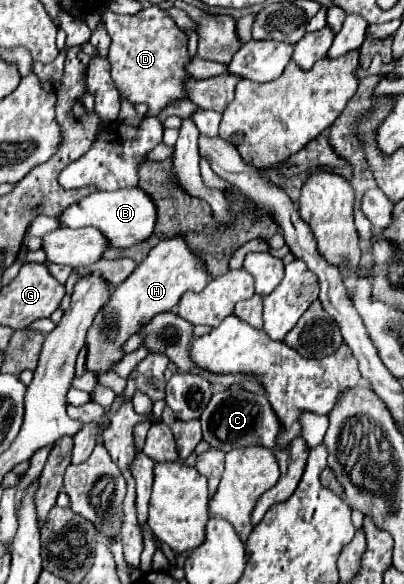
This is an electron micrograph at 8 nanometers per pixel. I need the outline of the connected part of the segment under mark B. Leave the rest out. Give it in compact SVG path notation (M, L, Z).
M122 188L114 192L92 192L90 196L82 198L80 202L60 212L58 222L60 226L68 228L94 226L104 234L104 238L112 248L130 248L138 242L144 242L152 234L156 222L156 210L152 206L152 200L140 188Z

